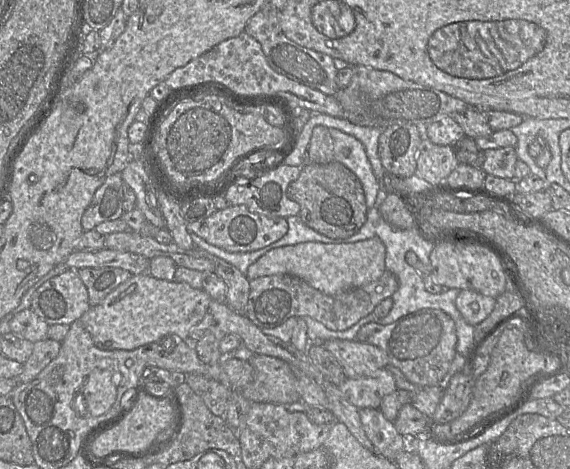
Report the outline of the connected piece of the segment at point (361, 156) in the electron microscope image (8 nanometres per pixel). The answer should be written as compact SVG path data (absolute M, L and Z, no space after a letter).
M329 128L334 141L334 161L342 163L360 180L368 209L375 204L380 181L376 178L363 144L355 137L336 128Z

